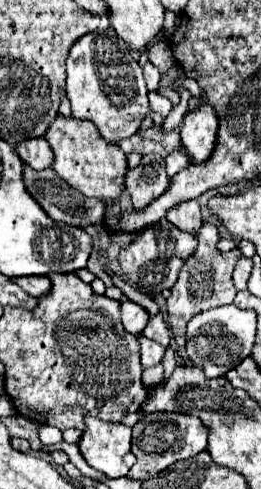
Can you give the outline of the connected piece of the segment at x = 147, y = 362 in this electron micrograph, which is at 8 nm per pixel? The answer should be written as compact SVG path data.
M135 335L135 337L137 337L139 347L141 347L141 363L145 367L151 367L151 365L161 363L161 357L165 353L165 347L159 345L157 341L151 341L151 339L143 337L143 335Z

